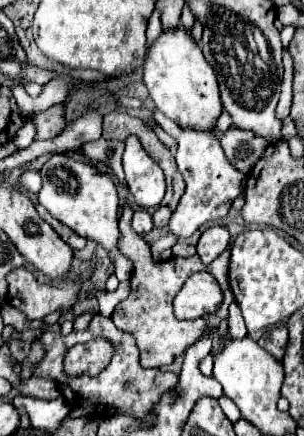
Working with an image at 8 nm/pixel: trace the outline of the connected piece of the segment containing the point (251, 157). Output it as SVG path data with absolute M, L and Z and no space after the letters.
M230 126L222 134L220 144L224 148L228 162L232 162L236 170L248 174L256 166L256 162L262 158L270 142L258 134L252 134L252 130L240 130L236 126Z

